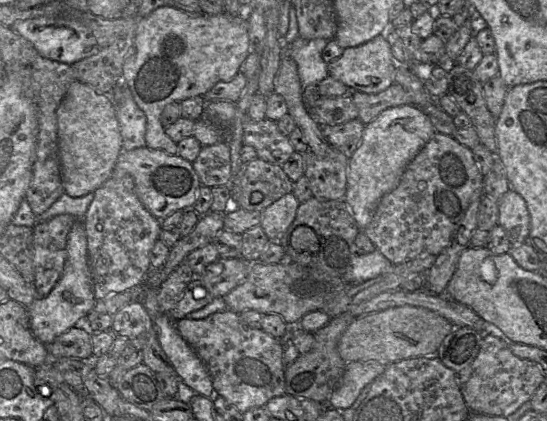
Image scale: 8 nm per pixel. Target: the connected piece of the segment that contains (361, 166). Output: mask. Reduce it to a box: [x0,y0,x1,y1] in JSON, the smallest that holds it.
[345,105,435,232]

